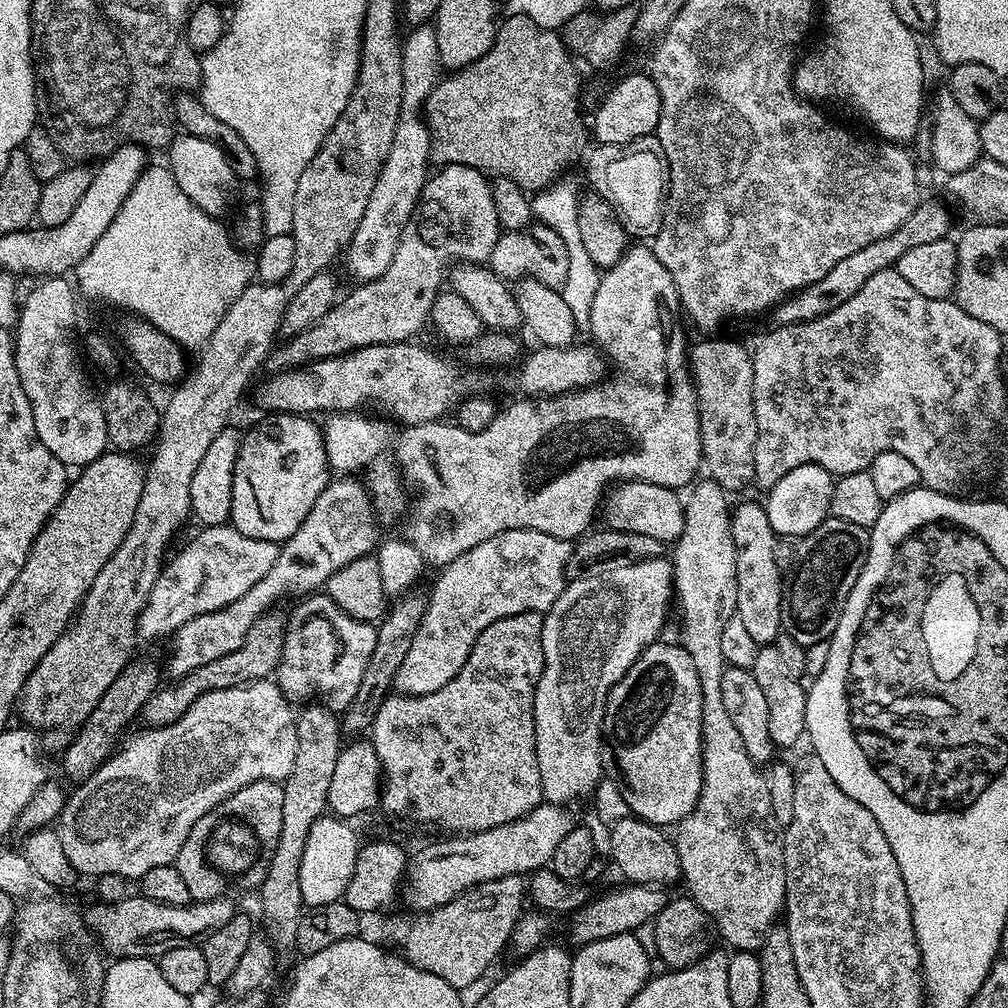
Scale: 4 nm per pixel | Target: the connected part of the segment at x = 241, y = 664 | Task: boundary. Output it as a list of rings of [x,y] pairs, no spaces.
[[[273,610],[262,614],[254,626],[250,626],[250,634],[242,638],[242,646],[222,658],[217,658],[207,666],[198,666],[190,674],[173,679],[172,684],[165,683],[156,689],[156,693],[149,698],[146,706],[140,712],[139,719],[149,728],[161,728],[167,724],[173,724],[202,698],[202,694],[210,694],[210,690],[230,690],[231,688],[243,688],[246,684],[253,684],[256,680],[267,680],[280,666],[280,659],[284,653],[284,626],[285,613]]]

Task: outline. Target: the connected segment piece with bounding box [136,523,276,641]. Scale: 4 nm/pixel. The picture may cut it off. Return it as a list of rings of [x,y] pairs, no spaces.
[[[231,523],[219,524],[213,528],[204,526],[199,530],[201,532],[176,557],[173,555],[163,569],[156,589],[152,591],[152,597],[136,622],[136,634],[141,641],[158,640],[162,636],[171,637],[186,622],[190,622],[190,618],[198,618],[198,614],[210,614],[214,610],[222,610],[222,606],[230,606],[234,598],[242,598],[242,594],[246,594],[246,590],[250,590],[254,582],[265,576],[269,564],[276,557],[276,552],[270,550],[267,540],[246,538],[246,534],[233,528]]]

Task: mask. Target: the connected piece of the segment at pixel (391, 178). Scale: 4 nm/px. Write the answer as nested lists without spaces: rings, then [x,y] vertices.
[[[431,23],[417,24],[413,32],[403,37],[402,50],[402,106],[400,117],[394,126],[394,142],[390,142],[390,154],[386,154],[386,162],[382,162],[382,170],[378,174],[378,182],[374,182],[374,190],[370,190],[370,202],[366,202],[366,214],[362,214],[362,222],[358,222],[358,230],[354,230],[352,240],[346,249],[348,268],[360,282],[377,280],[386,274],[386,266],[394,258],[394,250],[398,250],[398,242],[410,214],[424,189],[424,183],[430,175],[432,158],[432,136],[428,132],[428,121],[424,119],[424,103],[434,90],[437,80],[442,76],[442,65],[438,54],[438,38],[435,27]]]

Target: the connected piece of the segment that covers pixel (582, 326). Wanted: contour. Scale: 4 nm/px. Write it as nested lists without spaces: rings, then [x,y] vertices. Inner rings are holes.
[[[561,178],[554,181],[549,188],[544,188],[531,197],[532,214],[539,223],[550,226],[566,242],[566,254],[570,254],[570,267],[566,273],[566,286],[562,289],[564,301],[570,314],[574,314],[577,333],[588,332],[590,326],[590,309],[593,307],[594,294],[597,293],[598,284],[602,275],[601,269],[597,268],[594,258],[586,254],[584,243],[578,227],[578,205],[582,188],[576,180]]]

